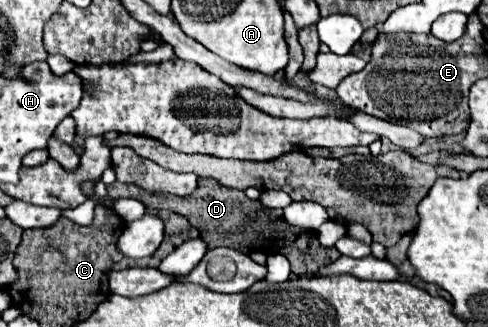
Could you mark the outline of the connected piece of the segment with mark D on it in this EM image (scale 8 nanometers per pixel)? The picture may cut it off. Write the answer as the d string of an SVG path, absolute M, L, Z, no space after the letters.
M200 178L198 188L190 196L174 196L174 194L164 194L164 192L146 192L138 186L132 184L122 184L114 182L108 186L108 194L112 198L136 198L140 200L148 210L172 210L188 218L190 224L194 224L202 240L206 240L208 248L218 248L218 246L228 246L234 250L240 250L244 254L250 254L254 250L260 250L264 254L284 254L290 264L292 272L296 276L308 276L318 272L322 266L332 264L338 260L338 250L336 248L326 248L318 242L316 232L308 232L304 228L296 228L288 224L282 216L282 210L272 210L262 206L260 202L250 200L242 190L230 190L216 180L210 178Z

